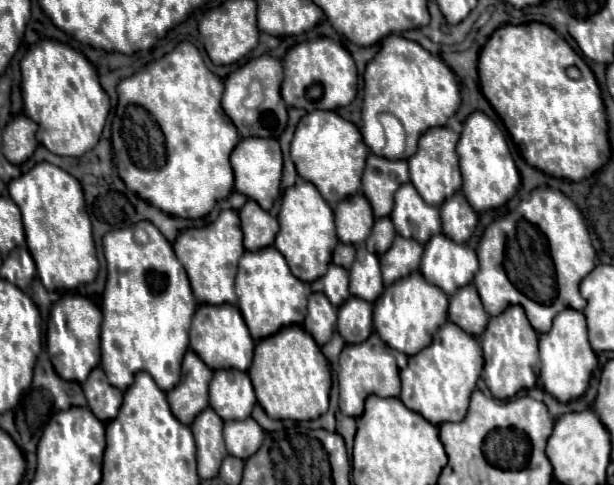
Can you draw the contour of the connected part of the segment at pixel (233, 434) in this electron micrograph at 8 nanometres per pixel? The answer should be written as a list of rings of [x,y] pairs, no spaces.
[[[245,418],[245,420],[225,422],[223,436],[225,436],[227,452],[231,456],[247,460],[261,446],[261,440],[263,440],[265,432],[253,418]]]

